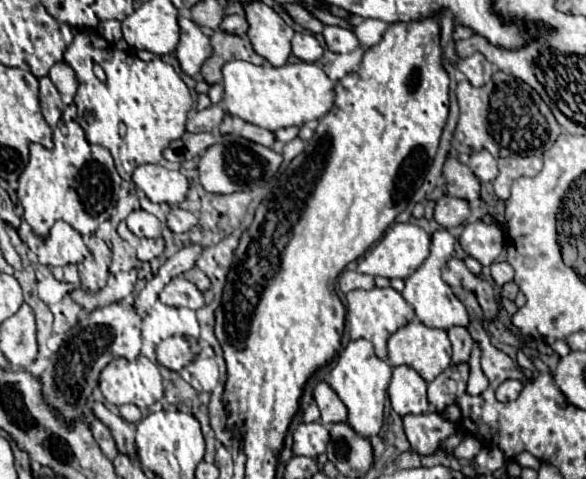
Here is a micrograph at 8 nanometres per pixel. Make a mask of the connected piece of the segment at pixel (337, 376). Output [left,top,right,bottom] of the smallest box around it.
[328,339,392,439]

